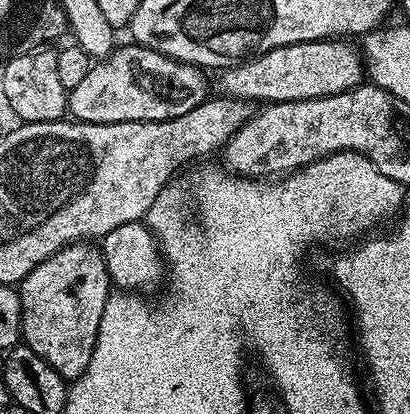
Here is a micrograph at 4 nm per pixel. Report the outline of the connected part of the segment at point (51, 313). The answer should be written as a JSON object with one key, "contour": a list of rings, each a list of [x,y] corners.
{"contour":[[[93,243],[65,245],[55,255],[39,263],[19,283],[21,294],[21,335],[24,344],[35,351],[67,383],[76,381],[95,351],[99,319],[111,292],[105,257]]]}

